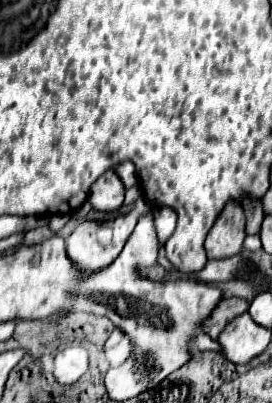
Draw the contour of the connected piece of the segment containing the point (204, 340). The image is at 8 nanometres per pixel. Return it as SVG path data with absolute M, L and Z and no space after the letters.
M204 332L202 334L198 334L198 338L196 338L196 342L194 342L194 348L196 350L214 350L214 352L222 352L222 346L216 342L216 340L210 340Z

